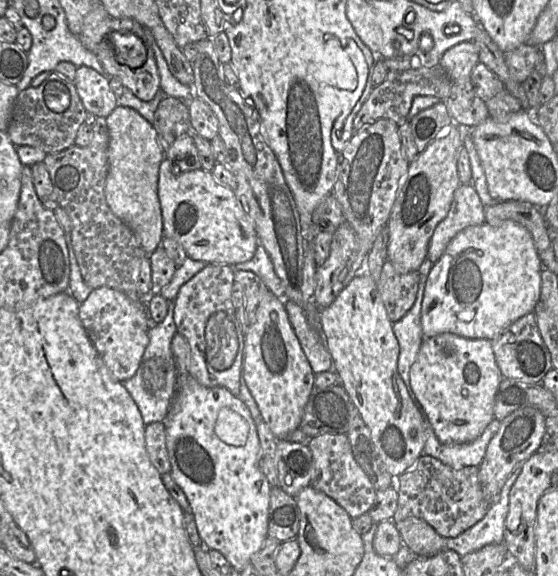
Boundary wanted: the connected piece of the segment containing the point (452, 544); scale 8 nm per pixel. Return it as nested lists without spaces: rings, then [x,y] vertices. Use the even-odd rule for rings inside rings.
[[[523,464],[516,465],[502,487],[498,500],[490,505],[482,520],[457,537],[444,538],[445,549],[453,550],[463,557],[481,550],[486,545],[504,543],[504,525],[509,511],[509,494],[522,469]]]

